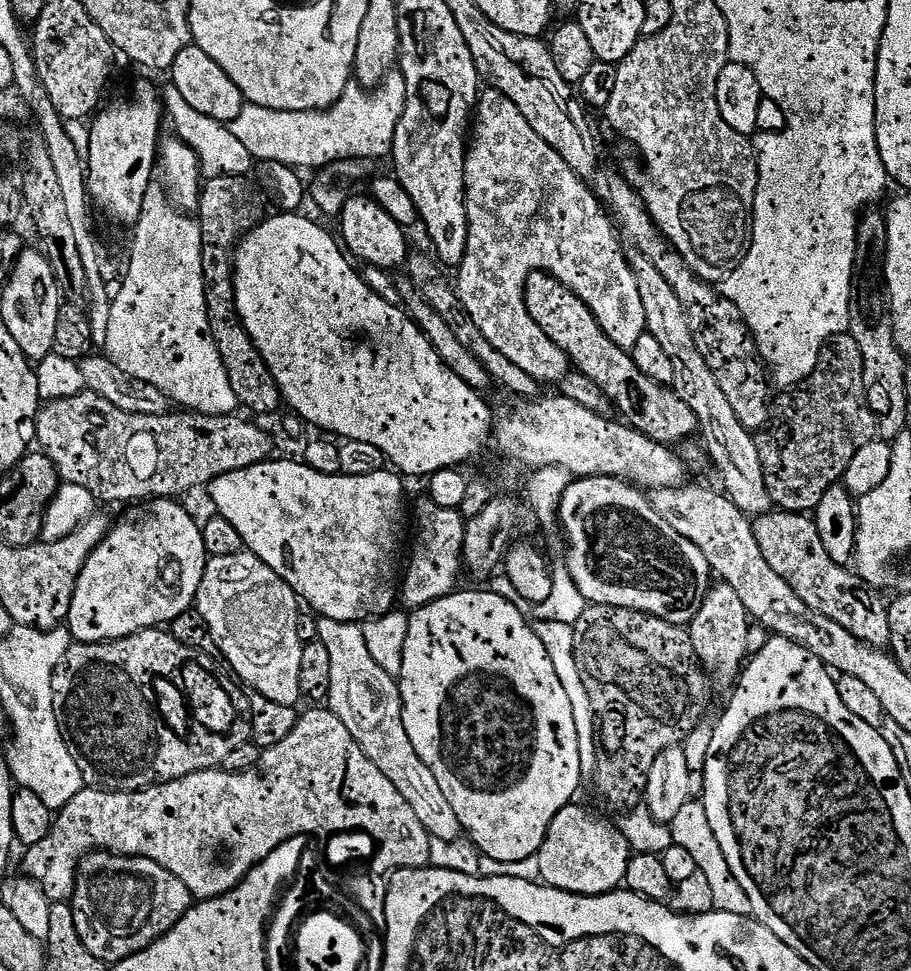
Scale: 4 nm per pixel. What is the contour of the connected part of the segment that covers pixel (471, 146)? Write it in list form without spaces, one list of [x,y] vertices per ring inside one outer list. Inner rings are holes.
[[[484,90],[480,92],[479,98],[481,107],[474,113],[476,133],[472,136],[472,142],[470,138],[464,158],[468,247],[465,250],[464,260],[458,267],[460,277],[456,282],[454,280],[455,294],[464,315],[472,327],[477,329],[479,335],[488,339],[490,346],[498,353],[512,352],[512,338],[526,338],[526,326],[516,326],[516,318],[520,316],[520,310],[524,307],[524,302],[516,300],[516,285],[522,282],[526,270],[535,267],[547,268],[559,287],[573,292],[588,307],[610,339],[616,342],[621,339],[619,336],[624,336],[625,345],[634,345],[644,328],[642,326],[646,301],[640,296],[640,283],[632,270],[629,257],[627,255],[624,257],[624,252],[620,249],[621,241],[618,239],[613,223],[598,203],[593,189],[581,180],[574,170],[570,170],[566,162],[562,162],[562,158],[550,145],[542,142],[538,134],[534,134],[530,122],[522,118],[518,106],[514,106],[514,102],[506,98],[506,94],[495,90]],[[496,256],[500,256],[500,276],[502,276],[500,294],[496,280],[492,282],[492,286],[488,282],[488,288],[492,290],[488,292],[488,296],[484,296],[486,282],[478,280],[478,276],[482,276],[482,272],[478,272],[480,270],[478,266],[488,266],[488,264],[496,266],[494,262]]]

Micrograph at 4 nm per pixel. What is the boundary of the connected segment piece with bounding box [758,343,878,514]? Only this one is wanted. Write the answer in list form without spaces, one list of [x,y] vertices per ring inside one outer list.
[[[833,344],[828,352],[819,352],[817,364],[809,374],[802,388],[802,398],[816,412],[816,416],[795,416],[785,428],[772,432],[758,440],[760,466],[764,471],[766,490],[773,505],[785,512],[807,513],[814,504],[814,494],[819,493],[829,482],[835,481],[838,474],[854,456],[854,452],[877,435],[877,418],[868,409],[867,394],[860,391],[860,360],[856,360],[856,344]]]

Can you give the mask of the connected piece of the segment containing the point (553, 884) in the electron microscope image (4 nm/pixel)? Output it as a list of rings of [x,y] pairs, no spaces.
[[[576,802],[567,804],[548,824],[544,843],[540,845],[538,853],[539,879],[550,888],[572,892],[575,896],[600,896],[604,892],[617,891],[625,883],[624,874],[630,859],[629,849],[616,828],[612,829],[606,821],[591,816],[586,809],[579,808],[578,805]]]

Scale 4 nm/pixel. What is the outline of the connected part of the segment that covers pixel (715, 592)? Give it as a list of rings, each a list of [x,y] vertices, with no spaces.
[[[718,584],[705,599],[701,599],[689,619],[686,631],[693,655],[707,671],[737,673],[746,658],[744,651],[750,644],[749,625],[751,626],[750,617],[738,594],[728,585]]]

